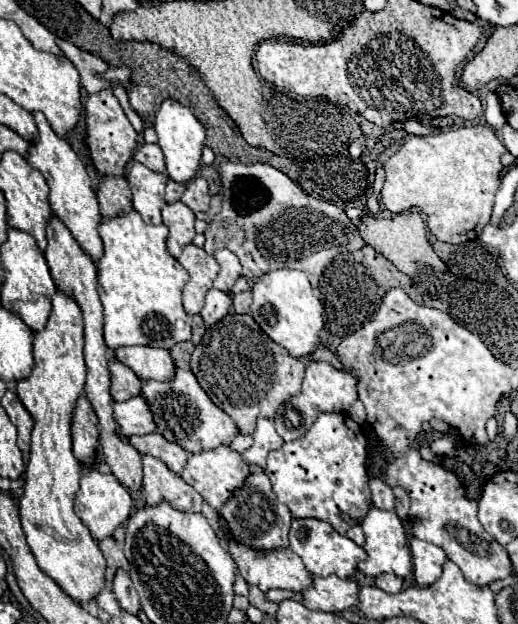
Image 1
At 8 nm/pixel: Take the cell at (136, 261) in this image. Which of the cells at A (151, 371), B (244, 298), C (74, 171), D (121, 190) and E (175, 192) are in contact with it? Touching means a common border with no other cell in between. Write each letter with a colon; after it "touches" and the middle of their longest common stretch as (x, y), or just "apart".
A: touches (142, 344)
B: apart
C: touches (100, 240)
D: touches (117, 214)
E: apart

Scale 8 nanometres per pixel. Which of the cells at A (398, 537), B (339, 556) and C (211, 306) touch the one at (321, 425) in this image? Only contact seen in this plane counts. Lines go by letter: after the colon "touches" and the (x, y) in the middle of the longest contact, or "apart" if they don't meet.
A: touches (365, 515)
B: touches (324, 521)
C: apart

